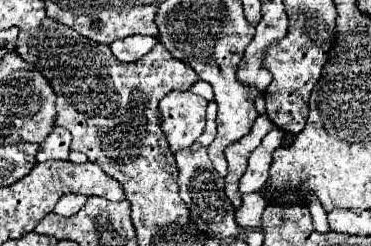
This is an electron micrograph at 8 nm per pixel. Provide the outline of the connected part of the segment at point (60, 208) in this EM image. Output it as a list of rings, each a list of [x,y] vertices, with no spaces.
[[[66,194],[54,206],[54,212],[60,216],[74,216],[86,204],[86,196],[82,194]]]

